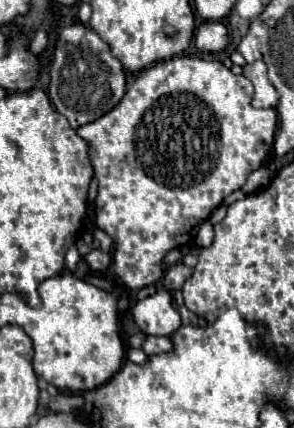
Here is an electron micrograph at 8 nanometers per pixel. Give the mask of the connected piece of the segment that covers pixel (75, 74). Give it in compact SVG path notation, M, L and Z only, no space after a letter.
M69 24L61 30L49 76L49 98L55 110L61 112L75 130L83 124L99 120L105 112L111 112L125 96L127 80L123 64L109 52L109 44L83 24Z

